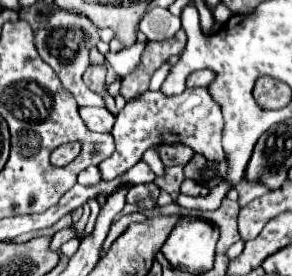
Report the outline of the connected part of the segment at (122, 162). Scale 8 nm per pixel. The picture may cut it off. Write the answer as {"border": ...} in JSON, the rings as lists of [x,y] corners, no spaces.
{"border":[[[188,89],[176,97],[166,97],[160,91],[148,91],[116,115],[112,129],[116,151],[98,165],[102,179],[110,181],[126,173],[126,169],[142,159],[146,149],[158,145],[158,135],[162,139],[174,137],[176,143],[192,147],[196,153],[210,161],[226,161],[226,153],[222,149],[222,123],[222,111],[208,95],[208,89]]]}

